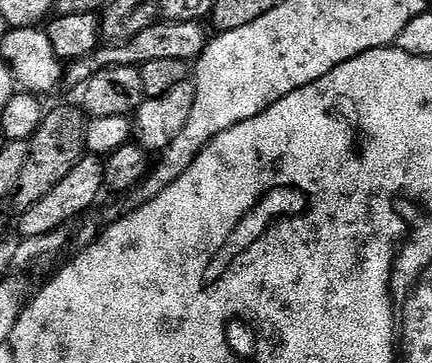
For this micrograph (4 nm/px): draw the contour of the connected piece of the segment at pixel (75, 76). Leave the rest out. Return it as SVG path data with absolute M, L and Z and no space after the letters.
M161 19L155 24L151 24L142 34L138 34L133 40L126 40L117 43L115 46L100 46L89 56L83 56L81 60L71 61L66 68L66 84L72 90L79 89L94 74L101 72L103 68L113 68L114 66L130 66L135 68L146 62L159 62L165 58L174 58L185 62L195 62L199 60L210 39L210 32L207 27L198 20L190 22L174 22L173 20Z

